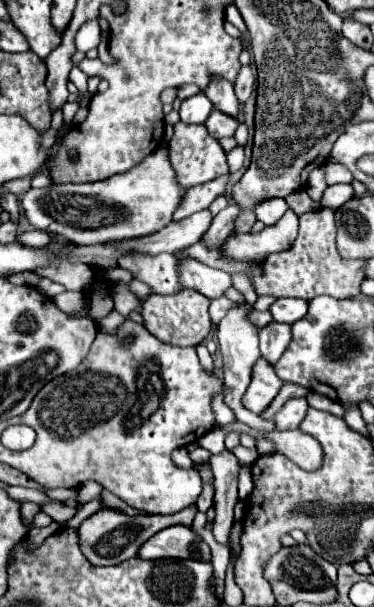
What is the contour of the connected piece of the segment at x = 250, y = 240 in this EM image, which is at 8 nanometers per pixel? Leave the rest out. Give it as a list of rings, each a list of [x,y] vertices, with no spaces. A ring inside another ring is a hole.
[[[289,210],[273,228],[265,228],[259,234],[233,232],[225,242],[225,258],[239,262],[257,262],[273,252],[291,248],[297,238],[297,214]]]

